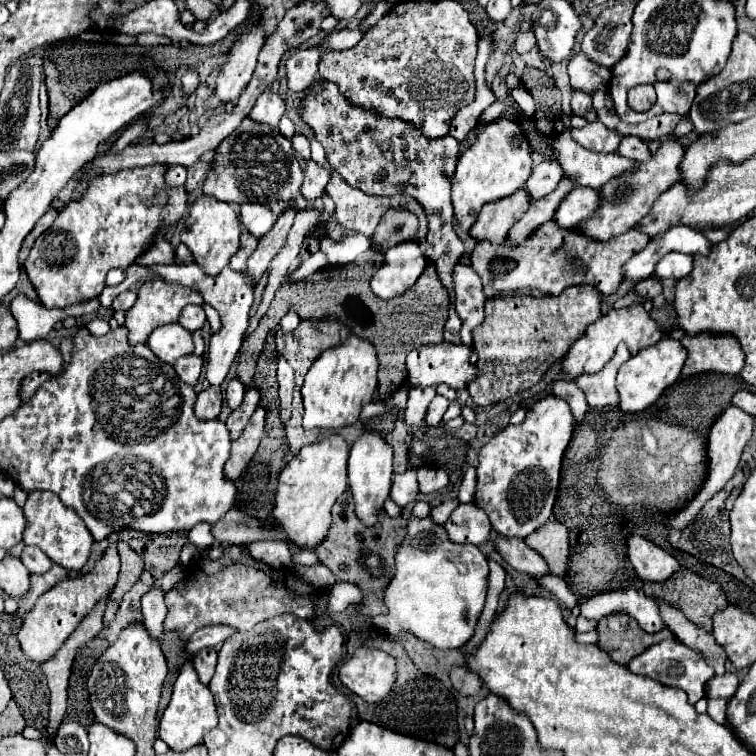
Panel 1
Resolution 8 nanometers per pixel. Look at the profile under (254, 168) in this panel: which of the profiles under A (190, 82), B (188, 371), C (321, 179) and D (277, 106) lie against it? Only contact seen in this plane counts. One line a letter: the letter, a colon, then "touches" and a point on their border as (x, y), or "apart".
A: apart
B: apart
C: touches (301, 189)
D: touches (261, 121)

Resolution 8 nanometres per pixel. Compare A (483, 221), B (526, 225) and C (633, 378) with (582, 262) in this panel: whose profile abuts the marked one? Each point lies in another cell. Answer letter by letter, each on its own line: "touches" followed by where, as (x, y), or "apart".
A: touches (490, 240)
B: touches (524, 238)
C: apart

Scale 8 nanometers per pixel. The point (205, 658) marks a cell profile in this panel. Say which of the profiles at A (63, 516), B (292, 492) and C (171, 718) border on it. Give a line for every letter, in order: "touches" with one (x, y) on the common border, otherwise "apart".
A: apart
B: apart
C: touches (197, 674)

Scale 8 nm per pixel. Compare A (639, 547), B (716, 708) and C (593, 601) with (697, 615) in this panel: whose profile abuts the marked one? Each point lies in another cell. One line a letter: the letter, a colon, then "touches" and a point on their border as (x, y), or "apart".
A: touches (664, 580)
B: apart
C: touches (645, 594)

